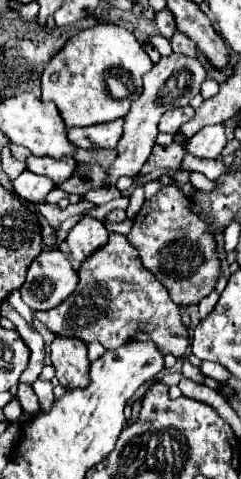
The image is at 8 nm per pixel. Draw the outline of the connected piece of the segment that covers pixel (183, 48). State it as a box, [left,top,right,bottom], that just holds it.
[171,32,197,58]

